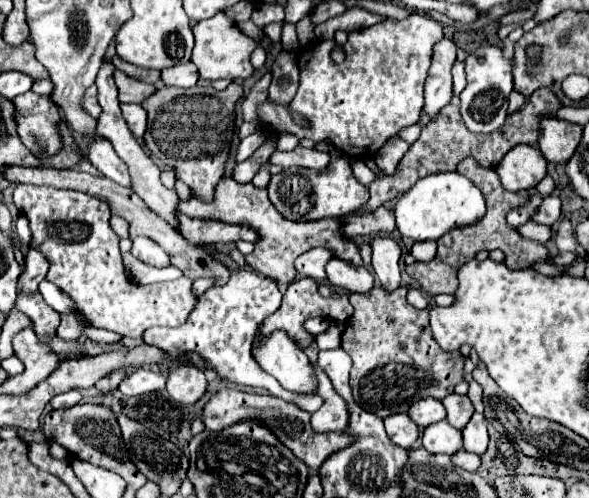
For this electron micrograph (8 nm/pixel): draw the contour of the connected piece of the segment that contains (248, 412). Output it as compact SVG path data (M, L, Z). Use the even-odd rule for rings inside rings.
M225 387L219 389L203 407L203 415L201 415L205 427L209 431L223 431L239 421L257 421L261 425L265 425L267 429L271 429L271 433L287 447L295 453L295 457L299 457L309 469L317 471L319 465L335 451L335 449L343 449L351 443L351 437L347 433L315 433L309 425L309 413L299 411L297 405L287 403L279 397L273 395L257 395L257 393L245 393L233 387Z

